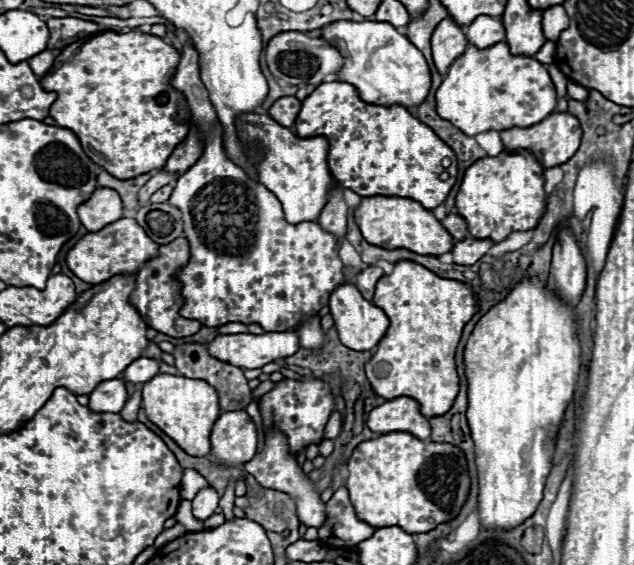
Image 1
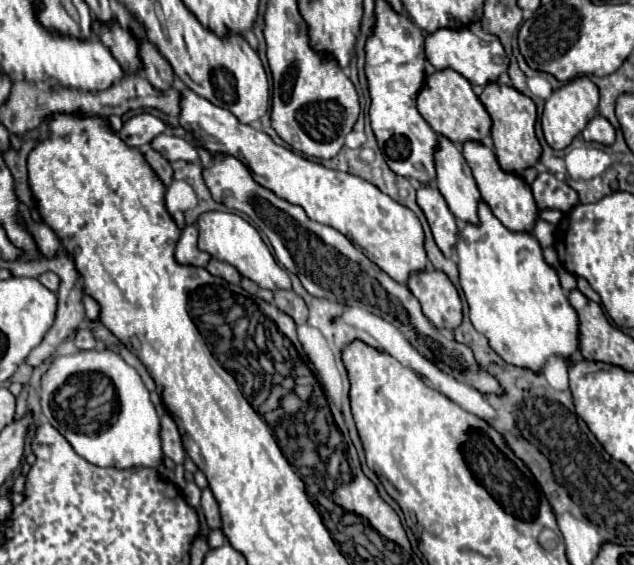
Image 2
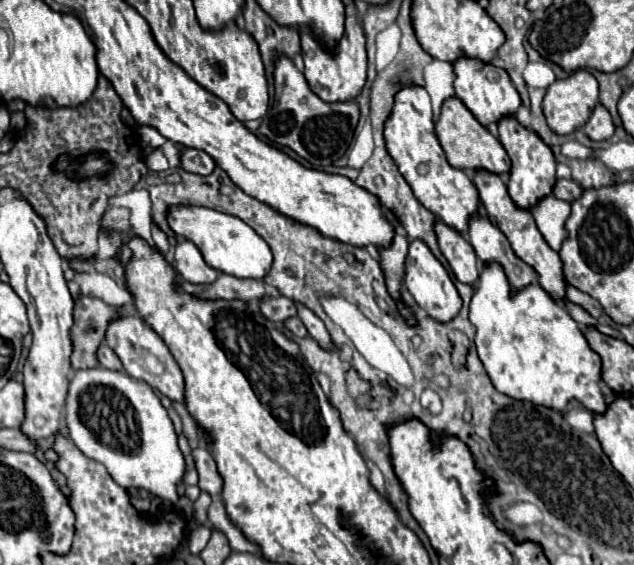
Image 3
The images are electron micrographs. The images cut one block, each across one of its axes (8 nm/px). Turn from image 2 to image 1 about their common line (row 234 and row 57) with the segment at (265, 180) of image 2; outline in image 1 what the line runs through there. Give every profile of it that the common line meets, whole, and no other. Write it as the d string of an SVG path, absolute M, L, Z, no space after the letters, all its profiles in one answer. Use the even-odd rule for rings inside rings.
M340 20L320 30L320 36L326 38L332 46L344 56L344 66L338 72L336 80L350 82L360 90L364 102L378 106L420 106L432 86L432 76L426 58L422 52L396 28L384 22L348 22Z

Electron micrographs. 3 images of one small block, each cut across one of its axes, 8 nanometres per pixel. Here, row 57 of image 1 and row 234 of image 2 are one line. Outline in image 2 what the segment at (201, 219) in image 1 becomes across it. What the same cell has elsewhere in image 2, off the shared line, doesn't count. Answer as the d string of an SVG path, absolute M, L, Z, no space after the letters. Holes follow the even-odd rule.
M186 226L182 230L182 236L180 236L178 244L176 244L176 260L180 264L200 266L200 268L208 264L210 256L206 252L198 250L196 242L198 242L198 230L196 230L196 226Z

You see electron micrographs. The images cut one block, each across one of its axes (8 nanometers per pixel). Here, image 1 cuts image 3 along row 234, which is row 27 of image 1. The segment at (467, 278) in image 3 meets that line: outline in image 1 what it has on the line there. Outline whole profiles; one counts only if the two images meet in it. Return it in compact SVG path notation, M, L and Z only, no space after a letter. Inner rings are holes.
M450 16L444 18L432 34L432 56L438 72L444 74L448 70L448 64L452 64L452 60L456 60L456 56L460 56L466 46L468 38L464 34L464 28L458 26Z

